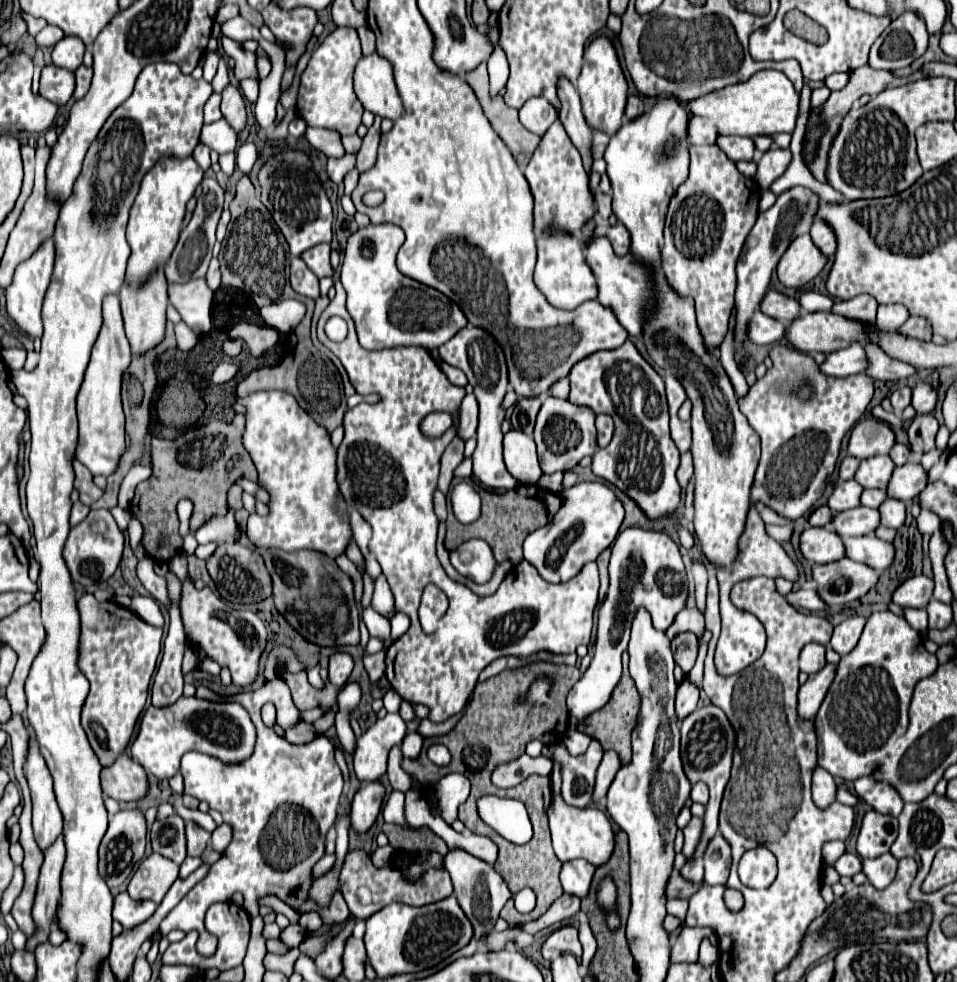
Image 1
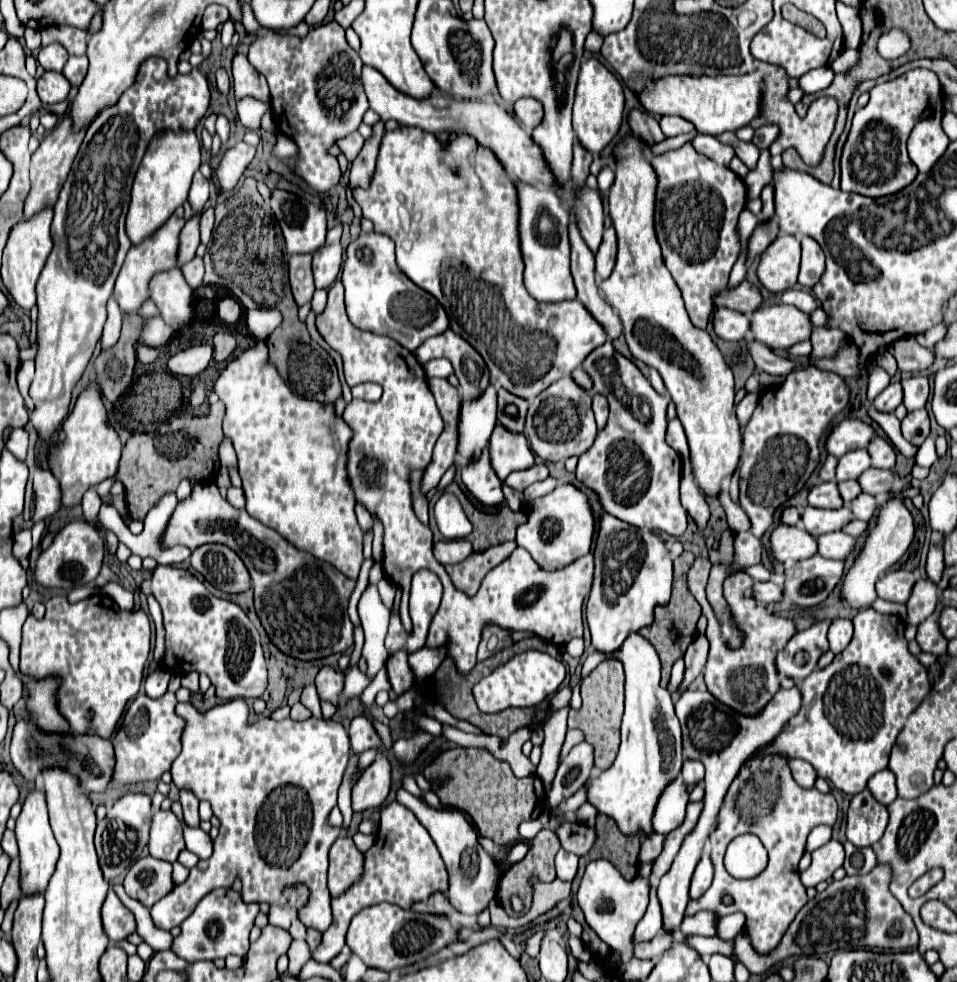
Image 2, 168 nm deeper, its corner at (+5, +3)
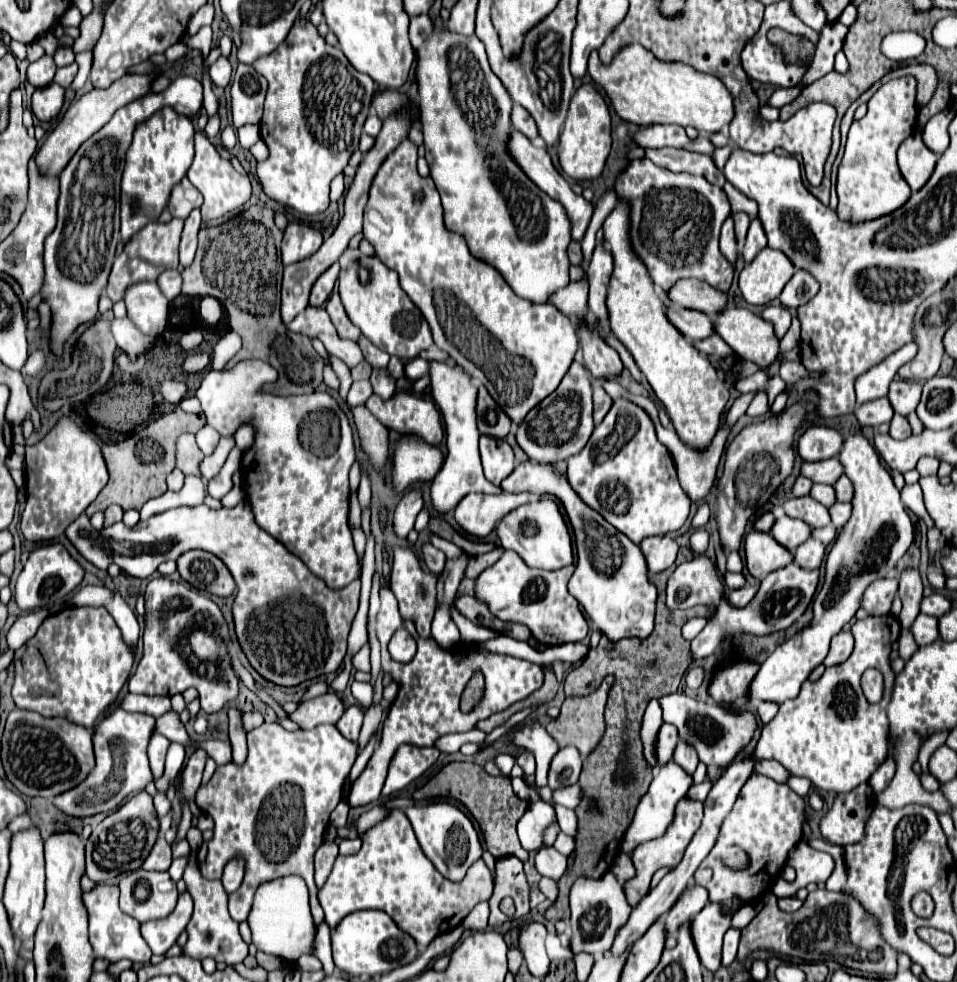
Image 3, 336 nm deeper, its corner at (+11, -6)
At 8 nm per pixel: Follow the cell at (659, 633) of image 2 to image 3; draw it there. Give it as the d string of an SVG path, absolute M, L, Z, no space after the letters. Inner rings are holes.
M682 547L678 553L678 561L670 569L650 575L652 583L658 587L658 605L662 605L662 609L656 609L656 627L648 639L620 639L616 643L600 639L598 647L592 649L582 661L582 665L572 669L564 681L568 695L588 695L596 691L596 687L606 675L614 675L614 685L610 689L610 715L606 735L600 741L600 745L592 751L594 755L584 759L580 783L584 789L582 805L586 805L586 815L580 821L582 833L576 835L576 849L568 857L568 869L558 881L560 889L570 889L574 879L580 875L600 879L604 873L610 871L620 849L620 839L632 823L636 805L646 793L646 787L650 787L652 783L652 773L644 771L646 761L642 753L640 727L648 701L666 693L674 693L690 667L690 641L682 637L682 625L692 617L700 617L700 609L666 611L666 581L678 563L690 561L692 557L694 553L688 547ZM622 749L628 749L628 763L632 763L628 767L634 767L632 773L636 777L630 785L620 787L618 783L614 783L614 771L618 769L618 757Z

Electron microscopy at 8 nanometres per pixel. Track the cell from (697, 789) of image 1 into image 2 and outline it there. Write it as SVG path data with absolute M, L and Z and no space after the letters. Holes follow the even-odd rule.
M686 758L682 764L682 780L686 784L694 784L704 778L704 764L700 760L690 760Z

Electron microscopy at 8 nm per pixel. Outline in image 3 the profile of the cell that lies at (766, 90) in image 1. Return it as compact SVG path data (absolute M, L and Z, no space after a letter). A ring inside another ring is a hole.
M642 45L626 47L612 65L602 65L598 51L592 51L588 73L606 89L616 113L634 125L676 123L680 127L694 127L702 133L718 133L724 125L730 125L730 119L734 119L734 97L722 81L684 63L658 61Z

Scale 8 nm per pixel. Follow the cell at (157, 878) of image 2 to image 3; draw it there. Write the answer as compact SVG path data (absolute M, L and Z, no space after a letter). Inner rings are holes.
M138 869L120 881L120 909L140 923L170 915L176 899L178 889L168 873Z

